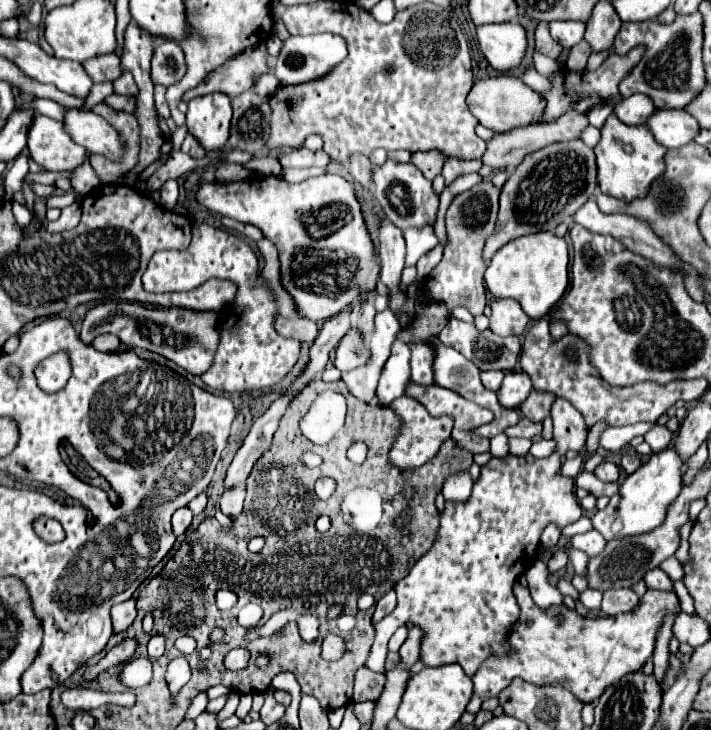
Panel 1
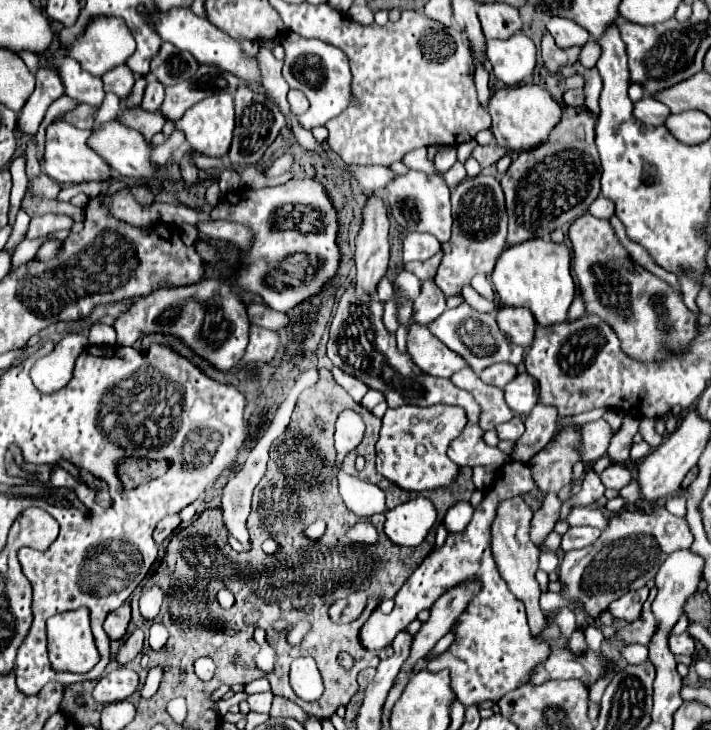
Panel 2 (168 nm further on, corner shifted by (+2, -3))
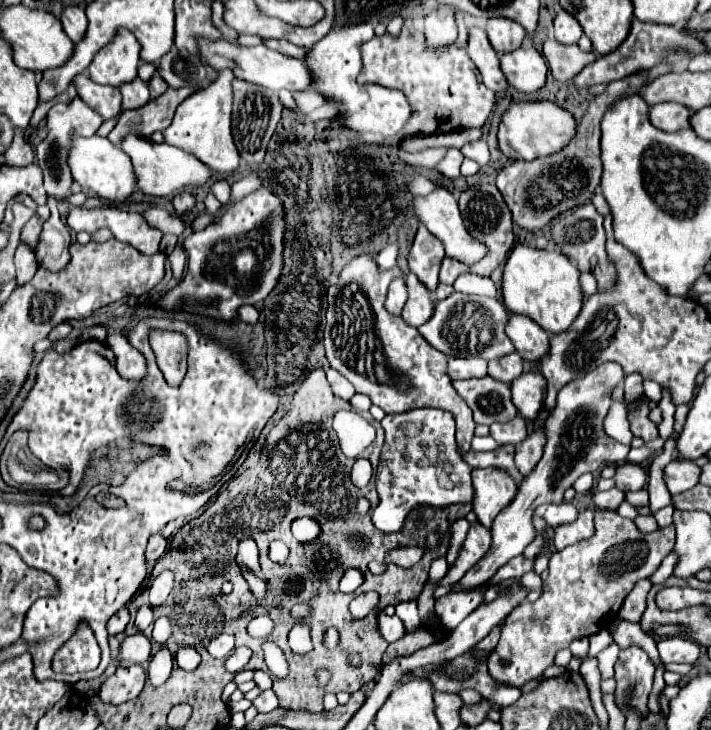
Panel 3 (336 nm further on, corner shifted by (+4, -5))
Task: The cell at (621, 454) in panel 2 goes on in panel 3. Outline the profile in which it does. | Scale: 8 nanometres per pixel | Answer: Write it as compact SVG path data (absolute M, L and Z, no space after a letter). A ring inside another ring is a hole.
M606 362L606 364L598 366L596 370L588 372L584 378L580 378L572 384L566 384L558 392L556 408L544 420L548 442L544 446L542 460L524 478L520 490L516 494L516 500L512 500L512 504L504 512L500 512L500 516L494 520L492 530L490 530L492 546L488 550L488 556L484 556L484 560L480 560L480 564L472 566L452 586L452 592L470 592L470 590L488 586L490 580L494 578L494 574L498 572L498 568L502 568L514 556L520 556L524 552L524 548L534 540L536 530L530 522L530 516L540 504L544 504L544 502L560 504L562 496L564 496L564 488L570 488L580 474L598 472L604 464L622 464L626 460L628 446L604 436L604 430L602 430L602 420L612 404L610 394L616 388L616 384L622 380L624 380L624 372L622 372L620 364Z

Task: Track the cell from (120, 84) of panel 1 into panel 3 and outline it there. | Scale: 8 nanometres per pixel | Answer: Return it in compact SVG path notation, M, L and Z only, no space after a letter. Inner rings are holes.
M78 96L68 102L68 104L54 104L48 112L48 136L44 142L36 146L36 162L44 172L44 188L50 192L56 200L64 200L68 196L68 188L72 186L72 176L66 166L66 156L68 156L68 144L70 144L70 130L74 130L78 136L92 136L96 130L102 126L104 118L98 116L92 108L88 108Z

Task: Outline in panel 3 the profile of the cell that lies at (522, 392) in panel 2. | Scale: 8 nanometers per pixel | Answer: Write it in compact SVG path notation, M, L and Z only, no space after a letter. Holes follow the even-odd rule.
M528 372L518 376L512 382L512 402L518 408L520 416L528 422L536 420L542 406L544 406L544 388L546 380L540 376L540 372Z

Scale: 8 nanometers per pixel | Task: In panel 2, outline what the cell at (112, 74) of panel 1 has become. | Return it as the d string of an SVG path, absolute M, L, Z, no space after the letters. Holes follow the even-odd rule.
M116 66L114 70L106 72L102 76L104 80L104 90L116 94L120 100L128 98L132 94L132 86L134 86L134 72L128 66Z

